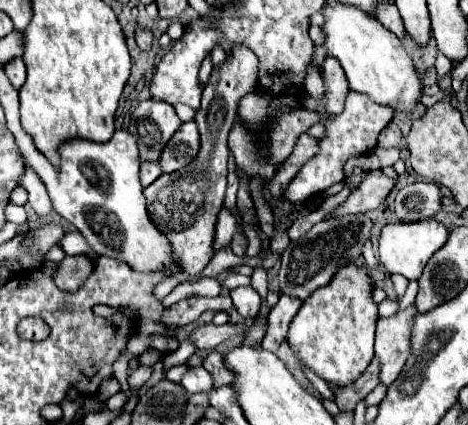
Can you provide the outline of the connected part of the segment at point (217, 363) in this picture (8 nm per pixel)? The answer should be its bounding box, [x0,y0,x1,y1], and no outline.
[205,350,229,386]

